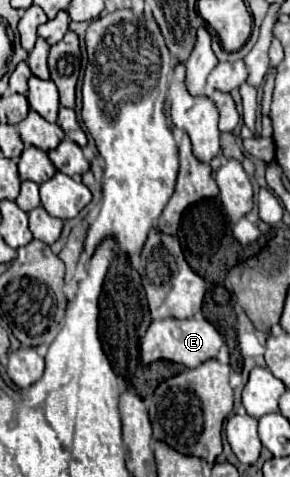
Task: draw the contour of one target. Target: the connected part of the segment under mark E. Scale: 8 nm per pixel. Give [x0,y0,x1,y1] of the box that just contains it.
[141,317,223,369]

